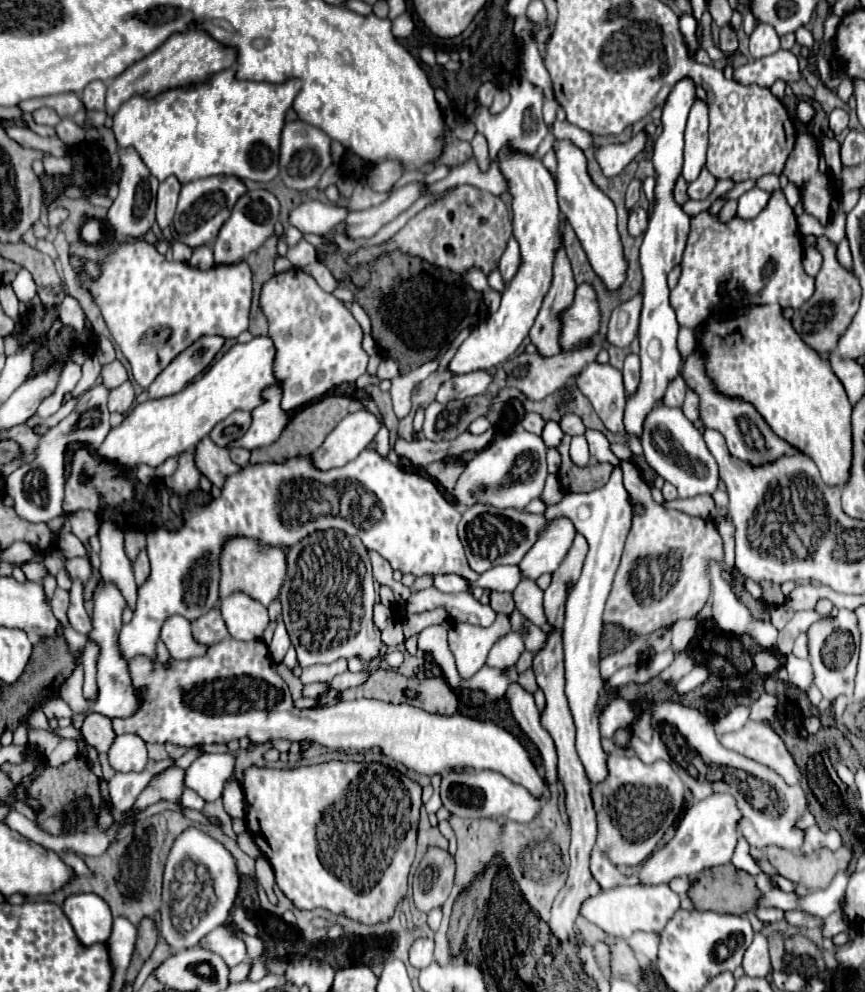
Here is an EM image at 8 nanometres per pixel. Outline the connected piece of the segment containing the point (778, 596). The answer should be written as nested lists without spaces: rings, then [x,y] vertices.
[[[765,582],[763,584],[763,600],[767,602],[767,604],[781,604],[783,600],[785,600],[785,596],[783,596],[783,592],[779,590],[779,586],[777,588],[773,588],[769,582]]]

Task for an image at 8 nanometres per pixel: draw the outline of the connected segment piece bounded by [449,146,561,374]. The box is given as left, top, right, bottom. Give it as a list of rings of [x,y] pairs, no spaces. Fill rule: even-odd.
[[[503,146],[497,154],[497,164],[507,180],[507,190],[513,196],[513,238],[521,246],[523,266],[507,290],[501,294],[501,306],[485,322],[481,322],[469,338],[461,344],[455,358],[449,362],[453,374],[467,374],[475,370],[487,370],[505,362],[519,344],[527,338],[529,328],[541,308],[541,302],[551,284],[551,268],[555,250],[561,244],[559,232],[559,206],[555,202],[555,180],[551,172],[533,154],[511,150]]]

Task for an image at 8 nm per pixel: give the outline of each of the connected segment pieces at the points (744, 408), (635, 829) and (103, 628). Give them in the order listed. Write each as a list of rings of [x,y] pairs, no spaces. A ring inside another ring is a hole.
[[[693,350],[689,354],[689,366],[681,366],[679,374],[681,374],[685,386],[699,396],[699,418],[701,418],[703,426],[719,430],[733,456],[737,456],[745,462],[751,462],[751,464],[765,464],[783,454],[797,452],[793,446],[789,446],[785,440],[781,440],[777,434],[773,434],[773,430],[769,428],[765,418],[753,408],[753,404],[749,404],[741,398],[731,398],[731,396],[719,394],[719,390],[715,388],[713,380],[709,378],[709,374],[705,370],[705,356],[699,350]]]
[[[619,752],[609,754],[607,782],[593,786],[591,796],[599,818],[597,848],[611,846],[607,858],[615,866],[637,866],[663,838],[665,830],[677,820],[683,808],[683,782],[669,762],[643,764],[637,756],[627,758]]]
[[[105,582],[101,592],[95,594],[95,608],[93,608],[93,628],[87,634],[87,640],[99,646],[97,654],[97,700],[93,702],[91,710],[103,714],[107,718],[127,718],[137,712],[139,698],[135,696],[135,688],[131,684],[129,666],[119,650],[119,630],[121,630],[121,612],[125,608],[125,600],[121,590],[113,582]]]

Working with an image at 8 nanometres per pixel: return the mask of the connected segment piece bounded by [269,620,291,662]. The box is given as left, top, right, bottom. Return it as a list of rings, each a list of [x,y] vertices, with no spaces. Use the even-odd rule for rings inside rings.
[[[279,620],[279,622],[277,622],[277,628],[275,628],[273,642],[271,642],[271,646],[269,646],[269,652],[271,652],[271,656],[273,656],[275,660],[281,662],[283,656],[285,656],[285,652],[289,650],[289,646],[291,646],[289,634],[287,634],[287,630],[285,630],[285,624]]]

